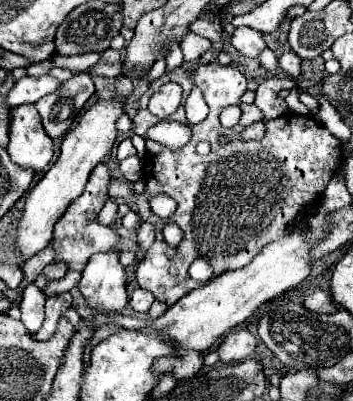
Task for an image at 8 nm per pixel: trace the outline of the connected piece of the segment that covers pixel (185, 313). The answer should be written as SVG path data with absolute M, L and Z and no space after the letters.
M320 206L308 218L308 228L310 228L308 238L302 238L298 228L288 230L286 236L282 236L278 242L268 244L248 266L244 266L240 270L226 272L226 274L210 280L202 288L192 290L190 294L180 298L172 308L168 308L166 314L162 314L155 320L140 320L120 313L109 315L94 313L86 305L76 306L74 303L71 308L77 310L81 318L92 319L97 327L103 324L119 323L127 329L152 328L154 332L162 334L166 340L174 342L174 348L178 350L178 354L172 358L158 358L158 362L154 362L154 374L170 376L178 382L188 380L200 372L200 368L204 366L204 354L214 346L214 342L220 336L228 334L232 328L246 322L264 302L286 292L288 288L294 288L310 274L310 250L326 234L326 230L328 230L326 218L328 218L328 210Z

